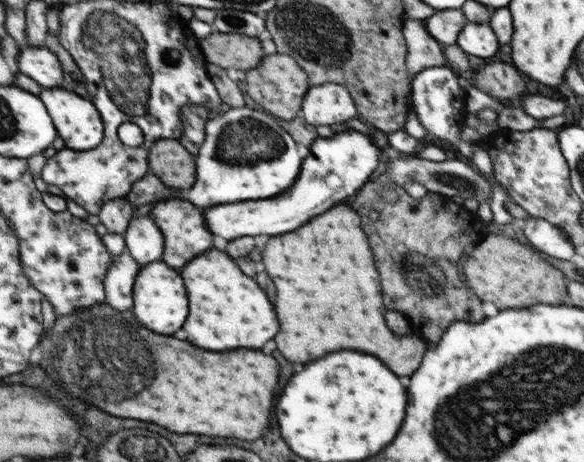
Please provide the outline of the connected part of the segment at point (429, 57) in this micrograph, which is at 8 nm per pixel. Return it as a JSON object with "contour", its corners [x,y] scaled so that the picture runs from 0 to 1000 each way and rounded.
{"contour":[[[704,37],[693,39],[688,74],[697,97],[693,141],[704,169],[726,147],[765,141],[752,89],[731,71],[729,56],[721,45]]]}

